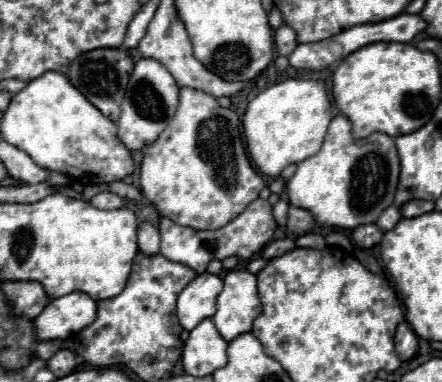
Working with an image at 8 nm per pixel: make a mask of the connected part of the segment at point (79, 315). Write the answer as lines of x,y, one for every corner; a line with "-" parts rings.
68,293
52,299
40,317
34,319
34,335
38,341
68,339
96,319
96,301
86,293

